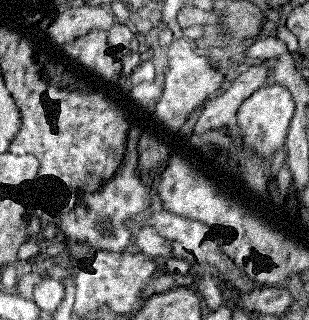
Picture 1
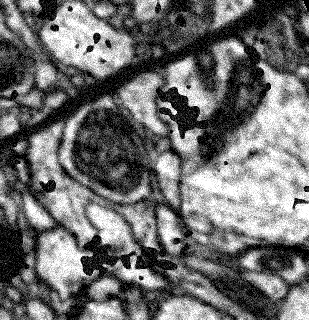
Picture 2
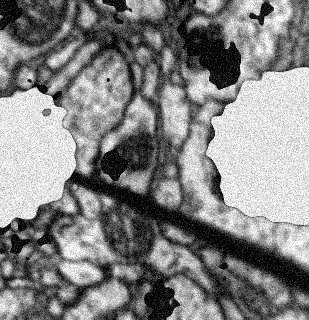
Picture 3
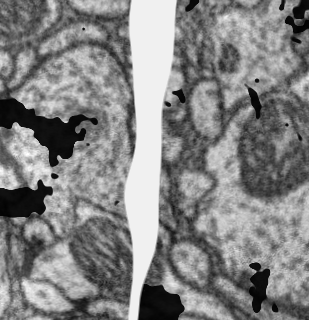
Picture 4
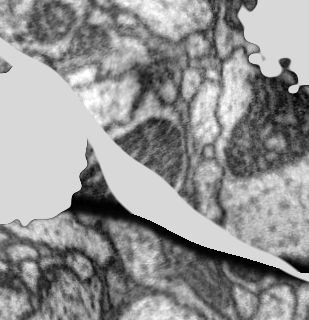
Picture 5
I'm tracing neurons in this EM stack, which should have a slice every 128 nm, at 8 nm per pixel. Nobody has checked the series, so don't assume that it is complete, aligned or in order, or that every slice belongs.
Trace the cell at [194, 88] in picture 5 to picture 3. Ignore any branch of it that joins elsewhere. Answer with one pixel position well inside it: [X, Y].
[168, 58]

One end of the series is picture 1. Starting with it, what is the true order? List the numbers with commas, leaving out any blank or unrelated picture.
1, 4, 3, 2, 5

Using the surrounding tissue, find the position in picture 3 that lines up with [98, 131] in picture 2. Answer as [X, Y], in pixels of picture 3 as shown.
[130, 142]

